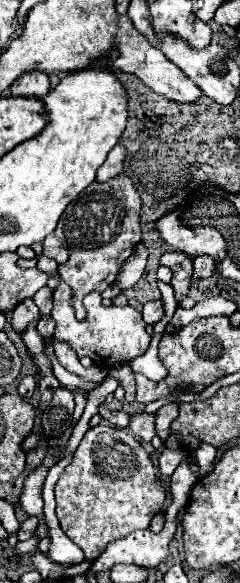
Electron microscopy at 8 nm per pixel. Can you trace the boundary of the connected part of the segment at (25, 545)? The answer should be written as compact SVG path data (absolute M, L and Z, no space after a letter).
M30 537L28 541L18 541L16 543L16 553L34 553L38 549L38 543L40 543L40 537Z

